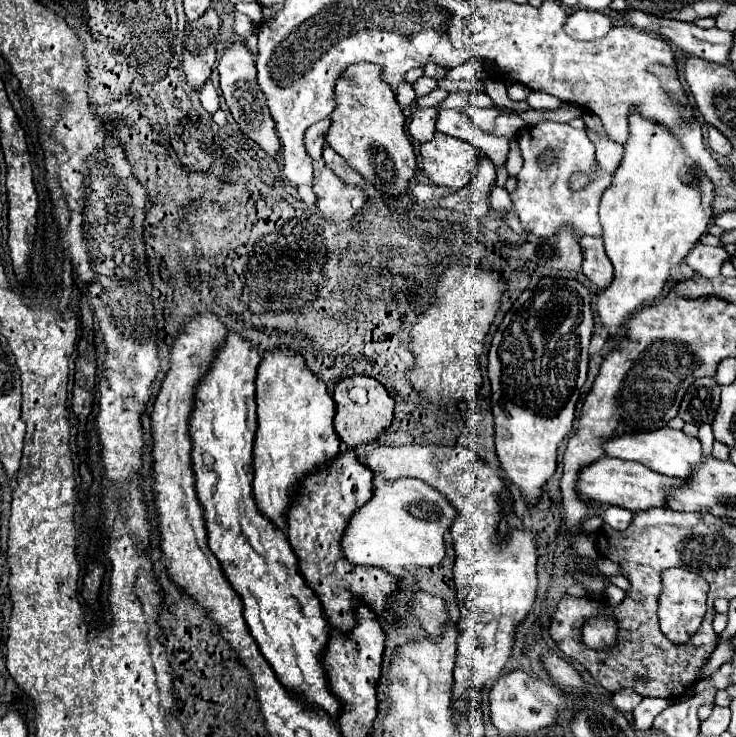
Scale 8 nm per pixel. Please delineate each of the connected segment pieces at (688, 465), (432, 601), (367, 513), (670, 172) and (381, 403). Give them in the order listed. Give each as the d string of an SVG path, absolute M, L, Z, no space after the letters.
M665 426L661 430L645 432L645 434L625 434L621 438L615 436L609 442L605 442L603 448L605 448L607 456L621 458L621 460L633 460L633 462L639 462L659 474L677 476L677 478L689 478L693 468L707 458L701 450L699 438L687 436L683 430L673 430L669 426Z
M417 592L413 602L413 614L421 620L423 628L429 636L439 636L447 626L453 624L447 604L439 596L431 596L427 592Z
M399 478L373 490L373 498L349 520L341 546L349 562L377 566L403 576L403 572L433 566L445 558L443 536L455 518L453 504L429 484L415 478Z
M637 112L629 114L629 132L631 132L631 136L629 136L629 142L625 144L625 154L623 154L621 166L619 166L617 172L613 174L613 182L611 182L611 186L605 190L605 194L603 194L603 198L601 198L601 208L599 208L599 220L601 220L601 226L603 226L603 246L605 246L607 258L609 258L611 264L613 264L615 276L613 276L613 282L611 282L611 284L599 294L599 298L597 298L597 314L599 314L601 326L603 326L611 336L617 336L617 334L623 330L623 324L627 322L627 314L637 314L641 308L651 306L651 304L655 304L655 302L659 300L659 296L663 294L665 284L667 284L667 280L669 280L669 276L671 276L671 266L681 266L683 260L685 260L685 256L693 250L693 246L699 242L701 234L707 230L707 224L709 224L709 220L711 220L711 202L713 202L713 184L711 184L711 180L705 178L703 170L697 170L697 166L685 156L685 152L683 152L679 140L677 140L671 132L667 132L665 128L661 128L661 126L653 124L653 122L649 122L647 118L643 118L643 116L637 114Z
M353 376L349 380L343 380L335 386L333 400L337 406L335 414L335 430L339 438L347 444L347 448L359 448L363 444L377 442L381 434L393 424L393 410L395 410L395 400L387 394L385 386L373 378L367 376Z

